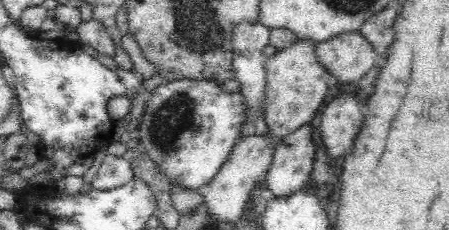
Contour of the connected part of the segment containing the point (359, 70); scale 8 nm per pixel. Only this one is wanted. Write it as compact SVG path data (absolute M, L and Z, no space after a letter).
M356 31L316 44L314 53L317 62L330 74L332 82L343 86L356 84L379 64L376 51Z

